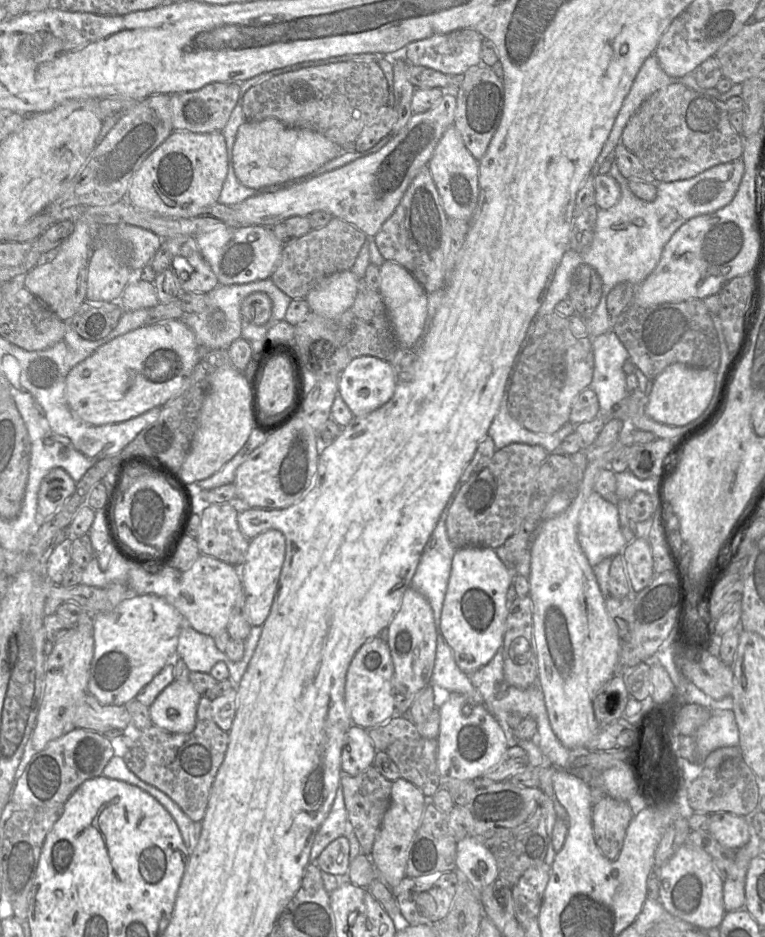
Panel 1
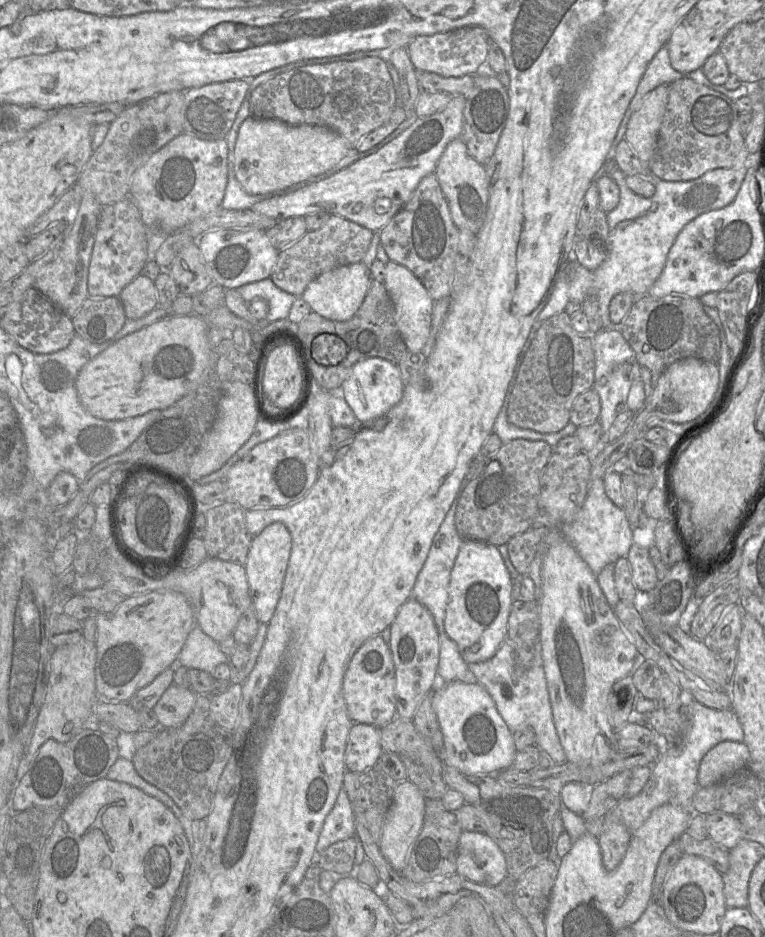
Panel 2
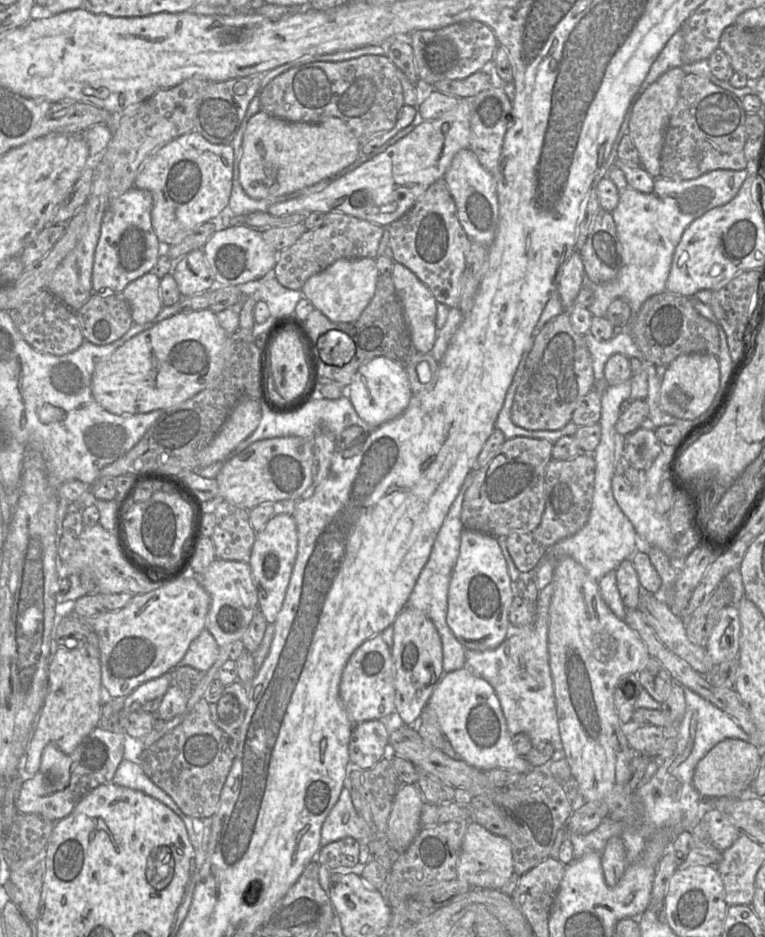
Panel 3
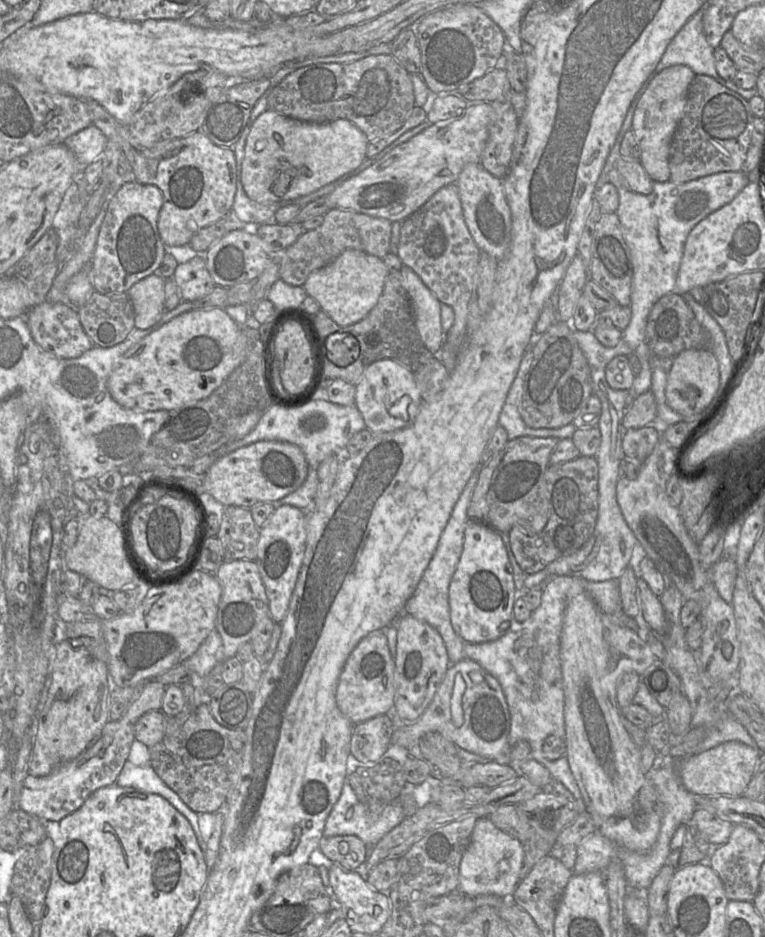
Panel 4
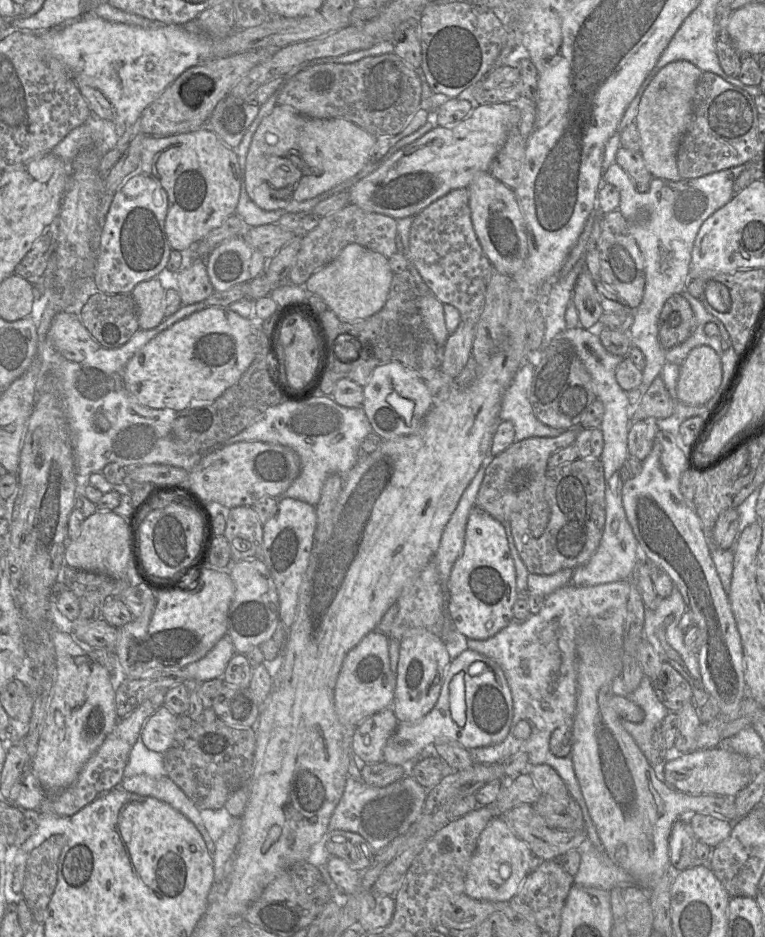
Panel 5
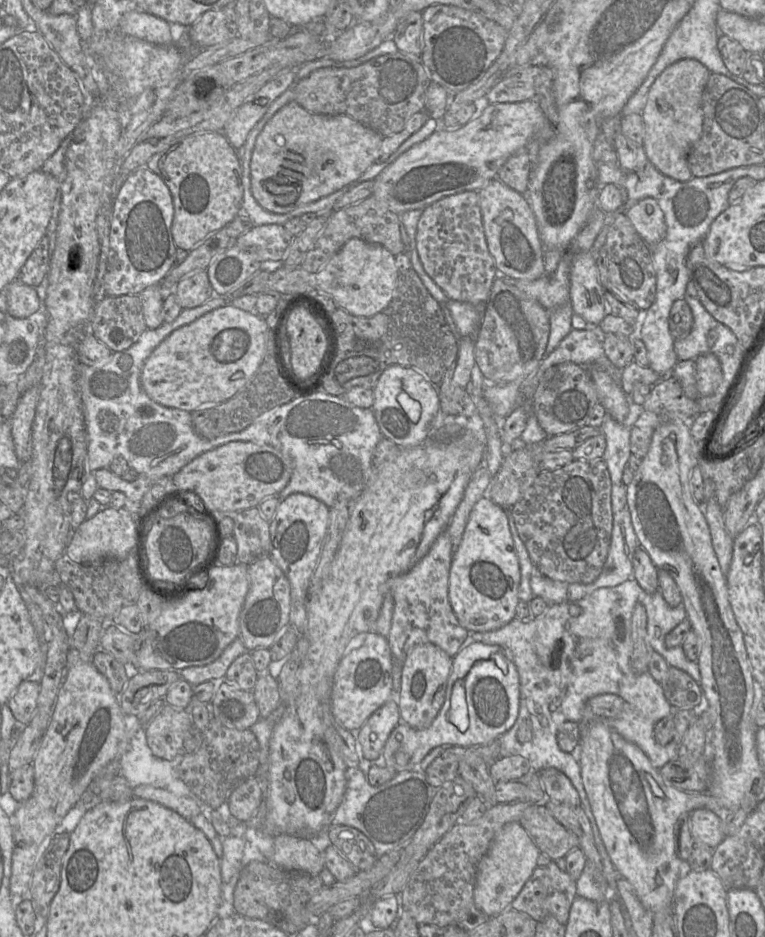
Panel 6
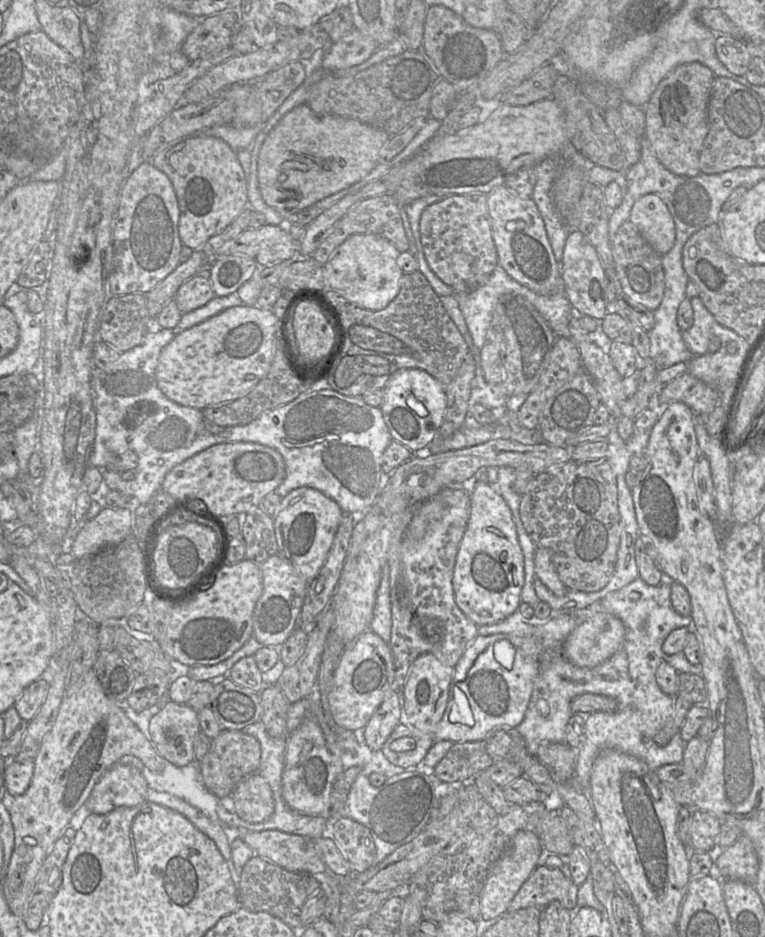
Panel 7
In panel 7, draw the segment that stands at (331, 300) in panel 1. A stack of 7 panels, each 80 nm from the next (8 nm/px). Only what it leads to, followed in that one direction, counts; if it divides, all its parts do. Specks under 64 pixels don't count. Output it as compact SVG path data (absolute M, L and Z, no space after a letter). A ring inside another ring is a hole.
M354 234L347 238L323 265L324 289L322 293L334 290L349 303L361 308L378 311L391 303L399 292L400 279L403 271L397 264L400 252L386 239L375 234Z

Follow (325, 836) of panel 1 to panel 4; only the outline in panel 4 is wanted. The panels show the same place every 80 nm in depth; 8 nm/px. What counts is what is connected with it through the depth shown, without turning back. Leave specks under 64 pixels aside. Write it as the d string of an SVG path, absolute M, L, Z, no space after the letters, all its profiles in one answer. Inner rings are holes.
M344 782L341 795L333 806L324 828L324 836L354 835L360 838L366 845L375 845L392 829L407 818L400 799L392 802L382 802L370 798L366 803L359 801L350 783Z

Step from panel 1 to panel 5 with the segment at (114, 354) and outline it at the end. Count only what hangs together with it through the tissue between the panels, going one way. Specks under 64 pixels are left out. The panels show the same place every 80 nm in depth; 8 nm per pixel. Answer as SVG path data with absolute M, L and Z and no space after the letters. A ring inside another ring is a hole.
M206 307L162 331L128 361L126 389L141 405L181 411L213 402L236 383L257 352L257 328L228 307Z

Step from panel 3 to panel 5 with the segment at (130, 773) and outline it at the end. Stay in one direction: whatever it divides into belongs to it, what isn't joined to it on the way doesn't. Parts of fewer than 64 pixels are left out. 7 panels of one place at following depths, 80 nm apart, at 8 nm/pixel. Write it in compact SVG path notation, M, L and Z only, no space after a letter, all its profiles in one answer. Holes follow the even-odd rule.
M137 775L123 778L117 787L140 796L153 797L181 812L195 825L202 835L209 853L213 856L214 843L204 826L200 810L168 776L150 777L147 775Z

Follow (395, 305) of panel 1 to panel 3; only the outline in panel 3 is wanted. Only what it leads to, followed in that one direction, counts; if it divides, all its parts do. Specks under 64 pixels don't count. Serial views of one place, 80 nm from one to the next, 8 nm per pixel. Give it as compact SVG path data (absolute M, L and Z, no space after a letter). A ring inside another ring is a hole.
M395 261L391 278L414 347L420 353L429 353L438 332L434 296L411 270Z

